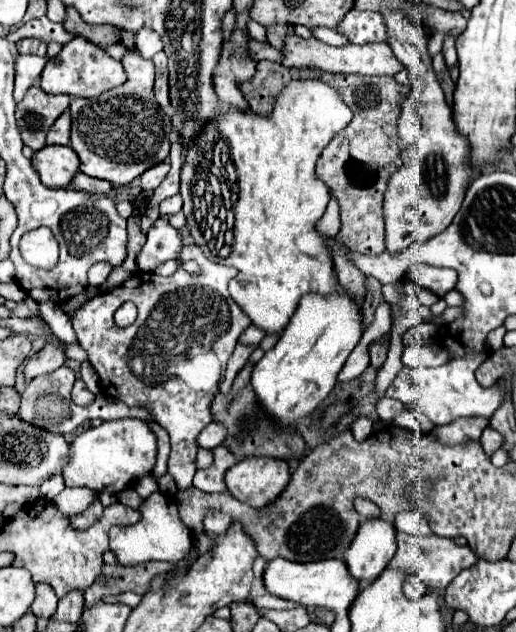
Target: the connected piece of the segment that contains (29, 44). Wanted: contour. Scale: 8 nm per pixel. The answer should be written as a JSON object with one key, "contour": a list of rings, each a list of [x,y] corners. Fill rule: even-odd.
{"contour":[[[21,39],[17,43],[17,51],[25,55],[45,55],[47,53],[47,43],[41,39]]]}

